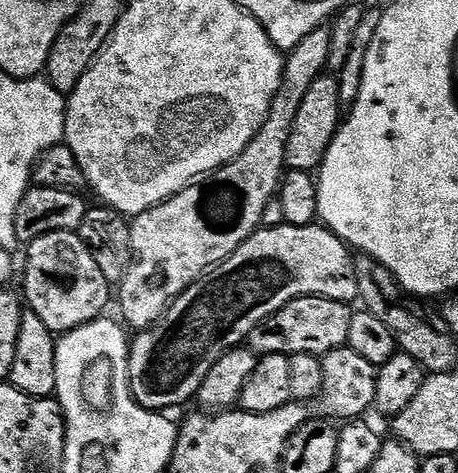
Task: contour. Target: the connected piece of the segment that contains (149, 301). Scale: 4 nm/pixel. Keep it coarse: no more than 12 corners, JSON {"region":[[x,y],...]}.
{"region":[[330,28],[284,56],[227,165],[131,223],[122,320],[153,326],[261,227]]}

